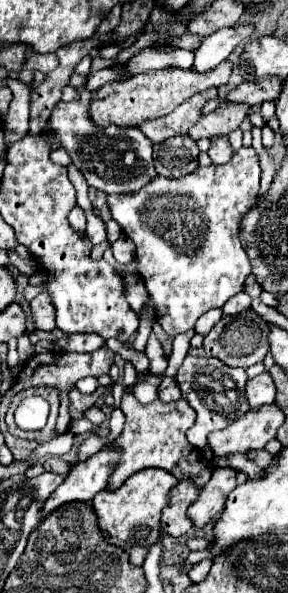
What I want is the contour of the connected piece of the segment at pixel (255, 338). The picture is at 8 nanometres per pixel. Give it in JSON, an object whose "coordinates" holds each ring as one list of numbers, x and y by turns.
{"coordinates":[[243,311,239,315,233,317,223,317,211,331,209,335,205,335,205,351,211,357,221,359,225,365,229,367,241,367,247,369,259,361,263,361,263,357,269,353,269,343,267,343,267,323,255,313,255,311]]}

